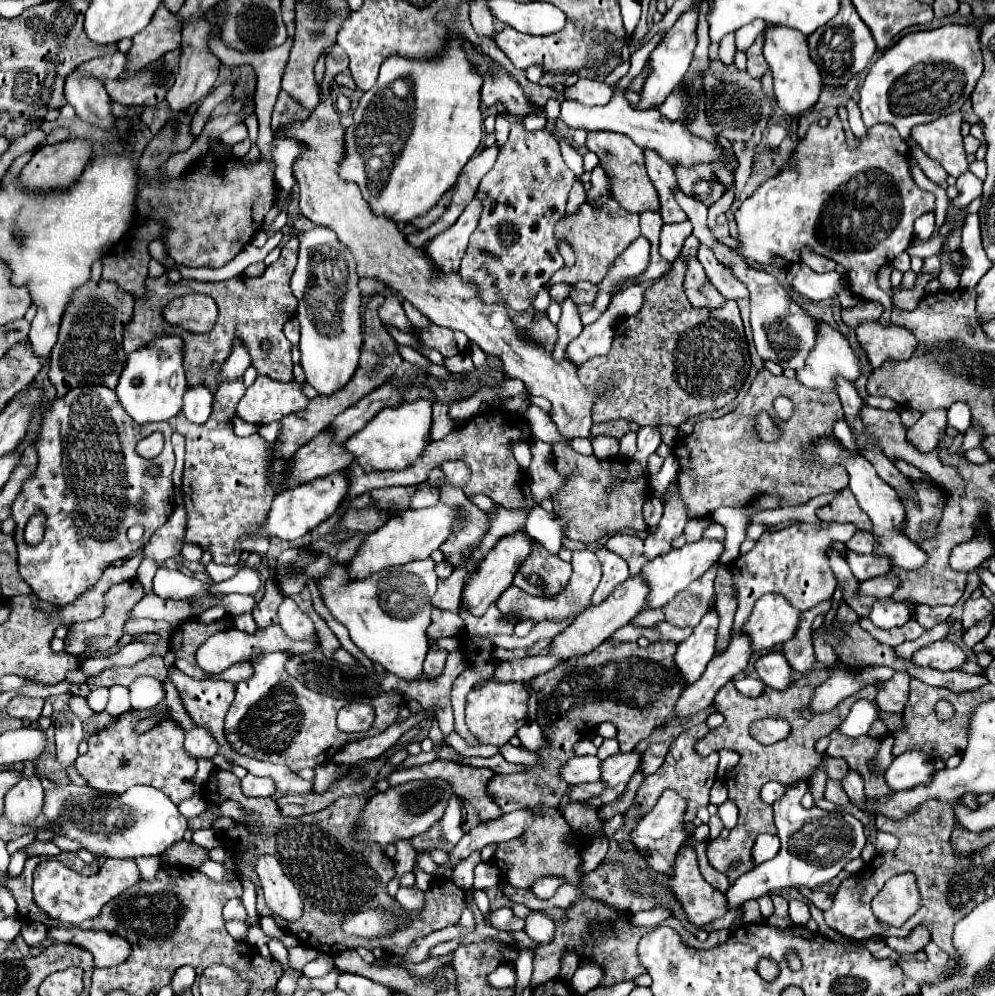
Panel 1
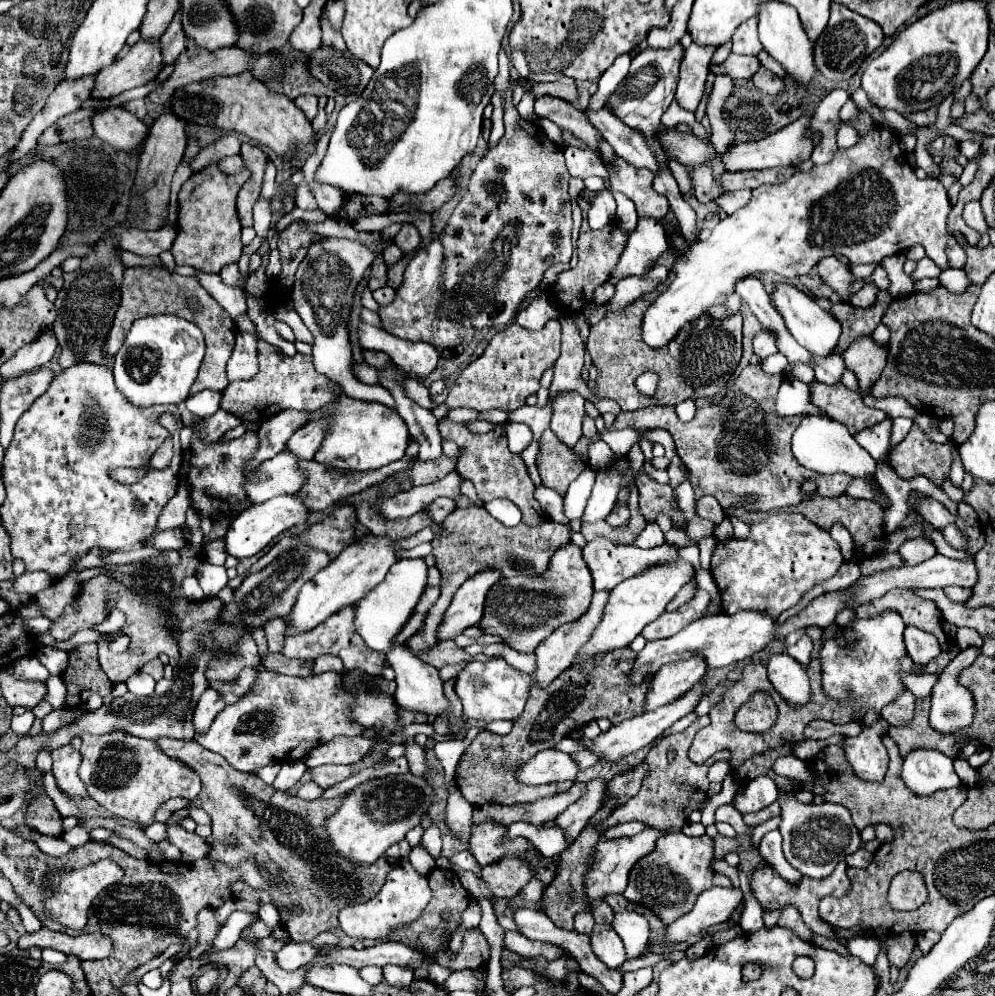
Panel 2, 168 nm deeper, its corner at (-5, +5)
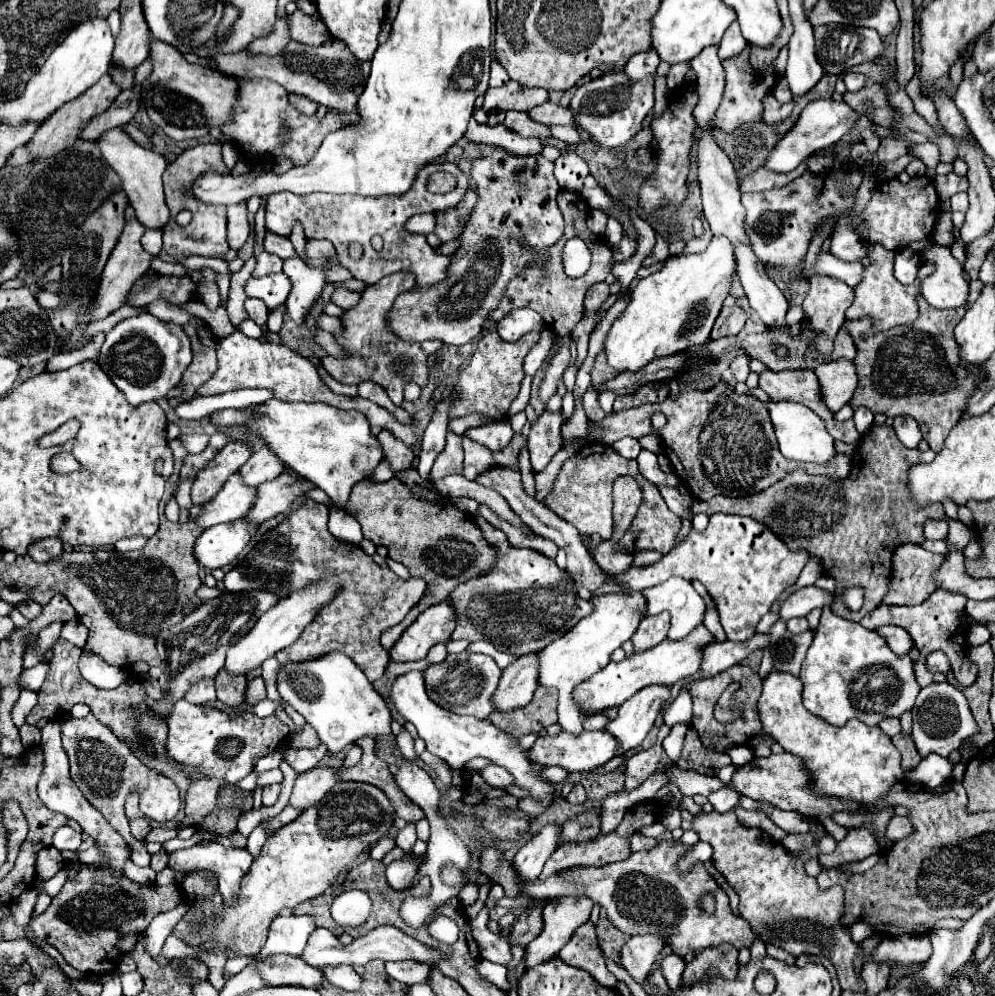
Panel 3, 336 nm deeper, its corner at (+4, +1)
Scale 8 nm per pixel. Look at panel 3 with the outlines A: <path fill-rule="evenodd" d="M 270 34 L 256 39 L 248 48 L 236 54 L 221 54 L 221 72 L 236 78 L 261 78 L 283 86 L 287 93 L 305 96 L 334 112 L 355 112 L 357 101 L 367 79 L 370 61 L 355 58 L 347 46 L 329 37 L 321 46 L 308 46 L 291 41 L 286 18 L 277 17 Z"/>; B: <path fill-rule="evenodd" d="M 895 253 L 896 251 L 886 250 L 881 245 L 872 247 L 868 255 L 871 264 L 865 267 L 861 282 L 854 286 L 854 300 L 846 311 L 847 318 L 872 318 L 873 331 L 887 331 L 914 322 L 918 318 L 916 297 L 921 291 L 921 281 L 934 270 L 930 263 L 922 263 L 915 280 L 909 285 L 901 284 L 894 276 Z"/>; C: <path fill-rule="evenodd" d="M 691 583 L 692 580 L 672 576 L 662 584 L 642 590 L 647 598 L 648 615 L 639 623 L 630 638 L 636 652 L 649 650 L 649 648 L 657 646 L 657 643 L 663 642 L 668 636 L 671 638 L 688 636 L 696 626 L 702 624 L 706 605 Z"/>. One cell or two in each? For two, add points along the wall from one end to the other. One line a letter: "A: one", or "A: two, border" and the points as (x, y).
A: two, border (290, 40), (276, 55), (253, 53), (246, 49)
B: one
C: two, border (648, 615), (665, 610), (670, 615), (669, 635)

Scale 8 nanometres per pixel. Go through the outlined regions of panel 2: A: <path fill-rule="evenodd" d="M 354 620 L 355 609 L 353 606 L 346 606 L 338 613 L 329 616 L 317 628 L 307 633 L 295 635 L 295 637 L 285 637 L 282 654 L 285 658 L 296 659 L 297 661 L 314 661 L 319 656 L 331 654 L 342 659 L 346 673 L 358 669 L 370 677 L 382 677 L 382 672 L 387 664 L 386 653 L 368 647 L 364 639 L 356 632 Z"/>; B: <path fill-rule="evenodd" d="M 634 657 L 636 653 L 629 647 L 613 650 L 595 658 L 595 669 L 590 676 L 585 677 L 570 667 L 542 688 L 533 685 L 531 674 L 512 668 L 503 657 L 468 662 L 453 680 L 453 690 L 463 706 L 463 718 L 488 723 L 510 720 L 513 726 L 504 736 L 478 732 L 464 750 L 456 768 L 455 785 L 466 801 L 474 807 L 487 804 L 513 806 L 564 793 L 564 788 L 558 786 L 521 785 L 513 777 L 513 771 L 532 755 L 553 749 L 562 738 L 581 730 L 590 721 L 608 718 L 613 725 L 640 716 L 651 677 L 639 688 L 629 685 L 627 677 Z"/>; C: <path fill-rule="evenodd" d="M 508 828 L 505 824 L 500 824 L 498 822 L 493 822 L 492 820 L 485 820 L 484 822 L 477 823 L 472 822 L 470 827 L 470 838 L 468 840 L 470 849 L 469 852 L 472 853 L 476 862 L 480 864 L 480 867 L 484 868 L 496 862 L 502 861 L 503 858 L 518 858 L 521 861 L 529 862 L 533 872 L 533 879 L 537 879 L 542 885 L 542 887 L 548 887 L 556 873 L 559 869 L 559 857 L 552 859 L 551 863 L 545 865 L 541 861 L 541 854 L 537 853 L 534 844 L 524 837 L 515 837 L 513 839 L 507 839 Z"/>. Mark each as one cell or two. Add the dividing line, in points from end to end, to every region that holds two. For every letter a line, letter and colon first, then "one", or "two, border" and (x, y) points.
A: one
B: two, border (533, 685), (529, 689), (523, 709), (514, 719), (510, 720)
C: one

